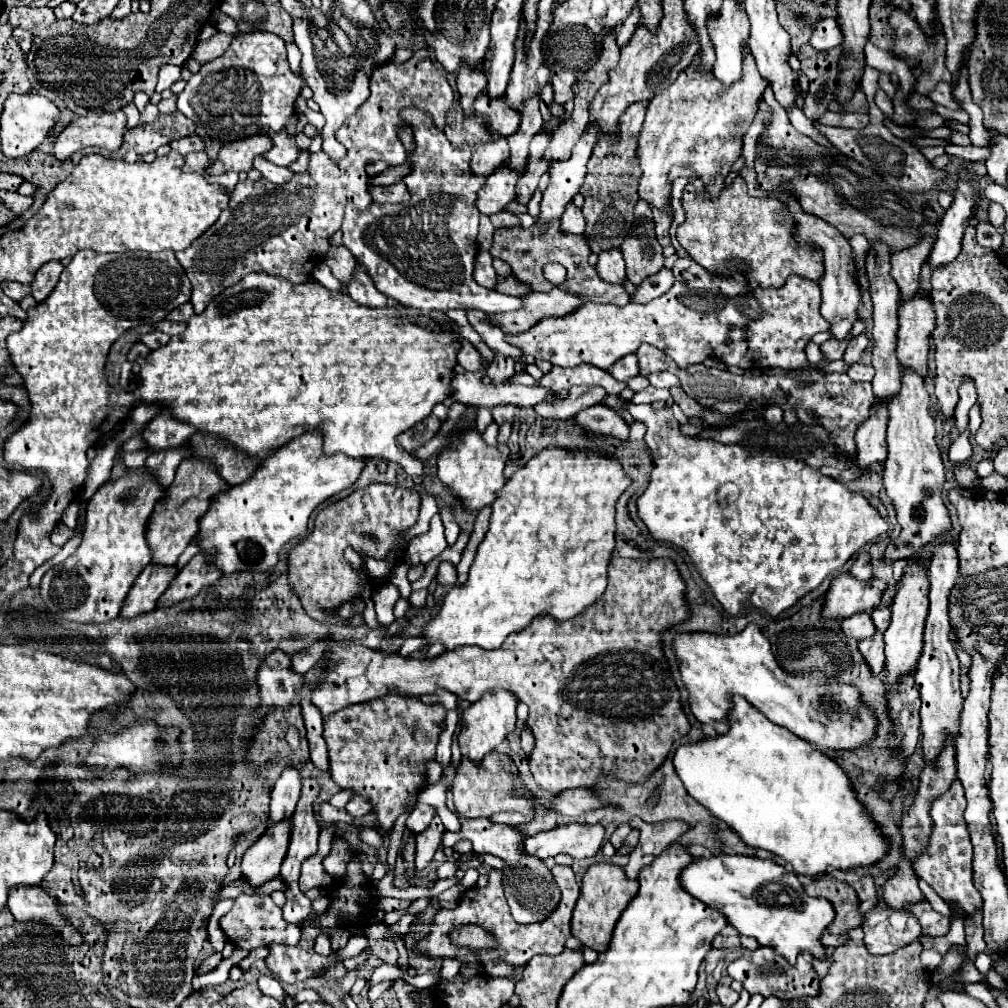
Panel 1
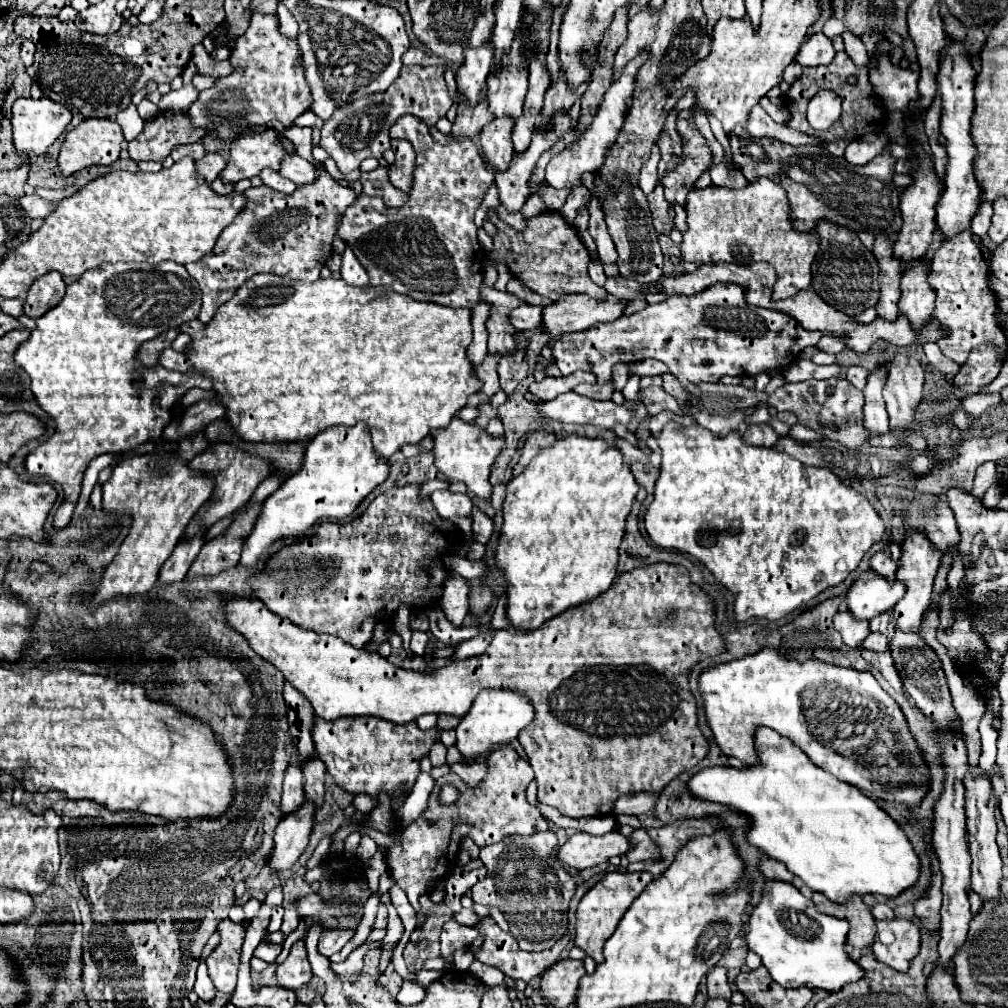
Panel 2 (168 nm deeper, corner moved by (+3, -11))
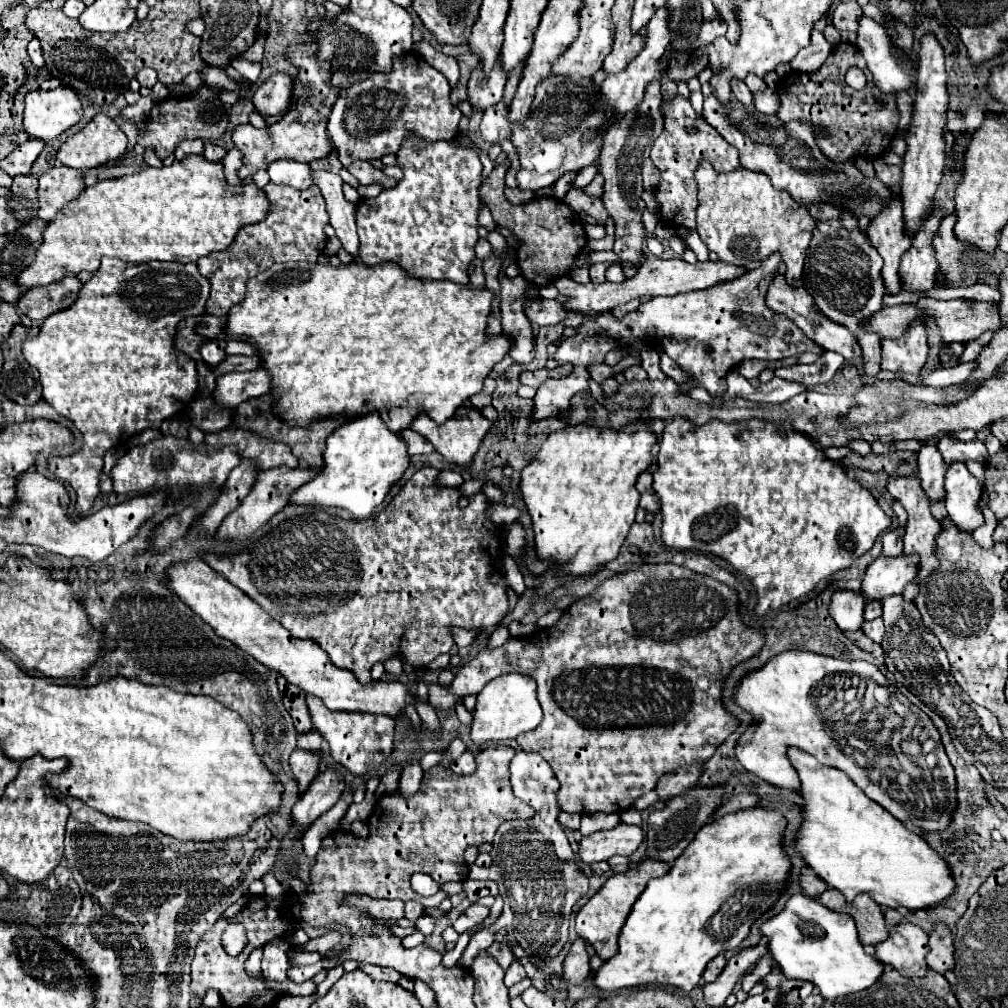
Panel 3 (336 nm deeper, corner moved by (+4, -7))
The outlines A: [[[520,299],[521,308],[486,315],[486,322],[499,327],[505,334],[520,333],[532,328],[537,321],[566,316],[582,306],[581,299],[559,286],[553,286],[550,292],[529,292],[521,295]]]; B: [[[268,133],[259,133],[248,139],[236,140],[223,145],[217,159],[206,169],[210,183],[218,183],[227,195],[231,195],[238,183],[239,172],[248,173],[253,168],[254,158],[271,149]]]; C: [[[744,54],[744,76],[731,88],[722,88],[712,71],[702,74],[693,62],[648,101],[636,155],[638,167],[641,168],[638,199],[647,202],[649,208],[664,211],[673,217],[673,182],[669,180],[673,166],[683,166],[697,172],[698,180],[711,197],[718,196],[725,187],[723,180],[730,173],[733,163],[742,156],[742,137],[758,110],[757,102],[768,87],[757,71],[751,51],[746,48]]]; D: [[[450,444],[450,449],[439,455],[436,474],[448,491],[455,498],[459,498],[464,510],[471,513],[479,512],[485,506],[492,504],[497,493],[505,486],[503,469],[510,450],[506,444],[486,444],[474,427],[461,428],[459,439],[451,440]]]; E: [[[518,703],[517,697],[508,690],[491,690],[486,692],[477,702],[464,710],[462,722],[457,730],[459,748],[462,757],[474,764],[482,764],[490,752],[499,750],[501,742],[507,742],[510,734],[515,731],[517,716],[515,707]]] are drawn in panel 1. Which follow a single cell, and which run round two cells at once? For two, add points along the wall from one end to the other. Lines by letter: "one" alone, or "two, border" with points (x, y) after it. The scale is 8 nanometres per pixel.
A: one
B: two, border (236, 173), (230, 170), (207, 176)
C: one
D: one
E: one

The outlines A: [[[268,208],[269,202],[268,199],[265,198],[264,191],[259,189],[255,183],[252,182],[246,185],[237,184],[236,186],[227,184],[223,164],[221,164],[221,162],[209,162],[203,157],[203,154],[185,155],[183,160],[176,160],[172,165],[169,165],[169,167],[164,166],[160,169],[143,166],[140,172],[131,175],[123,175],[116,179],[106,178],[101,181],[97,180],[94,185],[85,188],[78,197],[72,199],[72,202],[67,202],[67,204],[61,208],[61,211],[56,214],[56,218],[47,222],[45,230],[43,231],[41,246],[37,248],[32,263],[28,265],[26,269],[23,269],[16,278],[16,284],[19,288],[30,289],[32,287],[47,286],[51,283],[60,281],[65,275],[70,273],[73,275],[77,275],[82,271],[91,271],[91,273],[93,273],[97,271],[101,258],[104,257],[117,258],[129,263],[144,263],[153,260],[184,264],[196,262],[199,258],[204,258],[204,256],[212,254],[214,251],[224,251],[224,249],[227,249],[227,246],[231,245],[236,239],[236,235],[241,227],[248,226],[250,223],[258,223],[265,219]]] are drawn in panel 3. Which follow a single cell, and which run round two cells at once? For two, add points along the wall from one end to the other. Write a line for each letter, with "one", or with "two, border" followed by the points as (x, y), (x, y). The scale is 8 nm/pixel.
A: one

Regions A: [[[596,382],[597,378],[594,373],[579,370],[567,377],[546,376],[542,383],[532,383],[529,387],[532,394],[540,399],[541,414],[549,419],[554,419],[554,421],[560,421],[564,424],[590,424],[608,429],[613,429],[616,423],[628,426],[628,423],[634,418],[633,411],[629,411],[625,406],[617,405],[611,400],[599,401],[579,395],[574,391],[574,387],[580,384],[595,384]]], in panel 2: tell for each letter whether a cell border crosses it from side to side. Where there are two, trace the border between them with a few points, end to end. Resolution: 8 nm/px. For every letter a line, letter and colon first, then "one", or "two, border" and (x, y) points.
A: two, border (573, 390), (567, 390), (564, 393), (558, 394), (551, 400), (540, 401)

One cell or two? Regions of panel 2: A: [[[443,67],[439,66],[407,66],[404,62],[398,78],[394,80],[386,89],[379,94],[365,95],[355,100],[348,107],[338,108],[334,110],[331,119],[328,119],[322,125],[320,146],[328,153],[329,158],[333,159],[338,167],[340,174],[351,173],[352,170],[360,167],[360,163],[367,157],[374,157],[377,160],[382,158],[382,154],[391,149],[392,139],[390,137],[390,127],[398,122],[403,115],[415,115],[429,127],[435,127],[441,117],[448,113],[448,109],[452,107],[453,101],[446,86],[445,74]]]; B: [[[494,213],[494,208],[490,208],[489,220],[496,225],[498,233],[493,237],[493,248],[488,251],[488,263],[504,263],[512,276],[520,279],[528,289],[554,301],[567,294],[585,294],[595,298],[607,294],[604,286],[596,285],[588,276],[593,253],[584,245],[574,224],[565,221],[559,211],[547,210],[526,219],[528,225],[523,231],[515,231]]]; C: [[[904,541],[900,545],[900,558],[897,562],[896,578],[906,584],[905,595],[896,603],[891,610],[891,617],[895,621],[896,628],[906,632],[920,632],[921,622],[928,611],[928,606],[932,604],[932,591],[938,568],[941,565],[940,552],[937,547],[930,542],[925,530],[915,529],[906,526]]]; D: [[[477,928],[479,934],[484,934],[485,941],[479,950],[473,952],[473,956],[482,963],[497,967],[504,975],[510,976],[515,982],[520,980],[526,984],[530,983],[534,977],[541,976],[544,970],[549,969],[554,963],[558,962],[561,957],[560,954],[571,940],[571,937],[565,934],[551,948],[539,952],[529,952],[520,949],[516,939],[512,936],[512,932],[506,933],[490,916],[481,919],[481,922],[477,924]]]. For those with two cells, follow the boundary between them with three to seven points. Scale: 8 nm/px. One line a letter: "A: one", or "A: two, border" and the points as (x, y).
A: one
B: one
C: one
D: one

